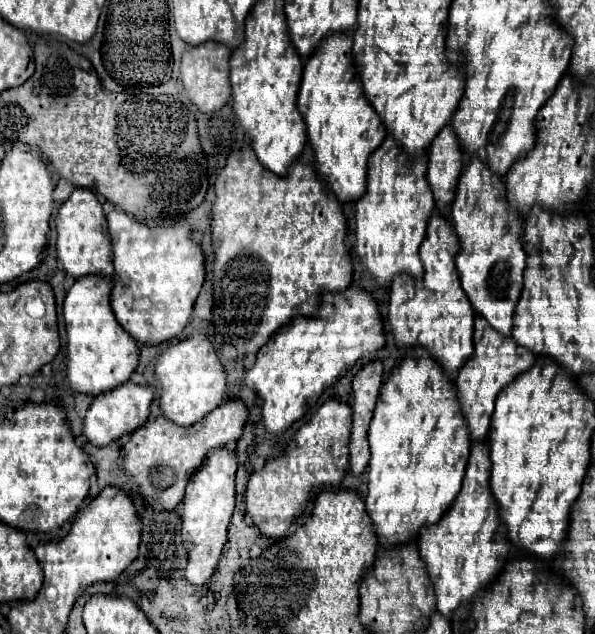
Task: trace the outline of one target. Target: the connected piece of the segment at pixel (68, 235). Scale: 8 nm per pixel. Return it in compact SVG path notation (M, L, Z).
M76 188L70 198L60 206L56 216L56 232L58 232L58 258L68 274L74 278L86 276L86 274L100 274L100 276L112 276L114 264L112 264L112 244L110 244L110 232L108 222L102 210L102 204L98 196L90 190Z

